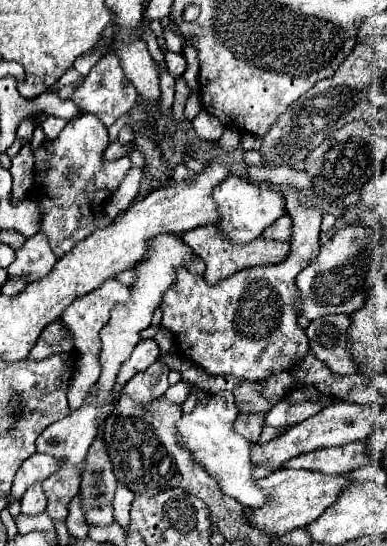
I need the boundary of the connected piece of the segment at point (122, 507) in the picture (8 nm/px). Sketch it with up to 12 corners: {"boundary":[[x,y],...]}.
{"boundary":[[117,484],[115,520],[127,528],[135,494]]}

